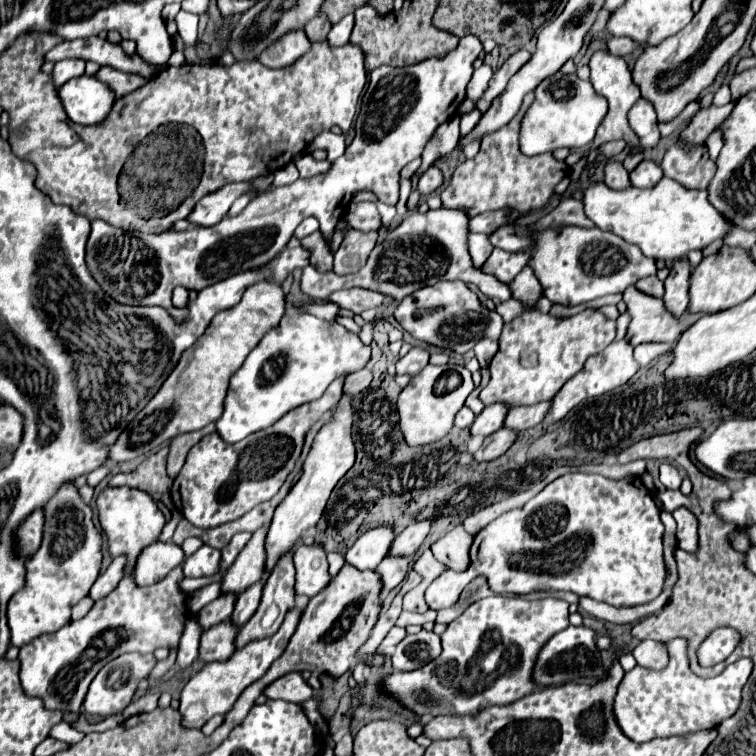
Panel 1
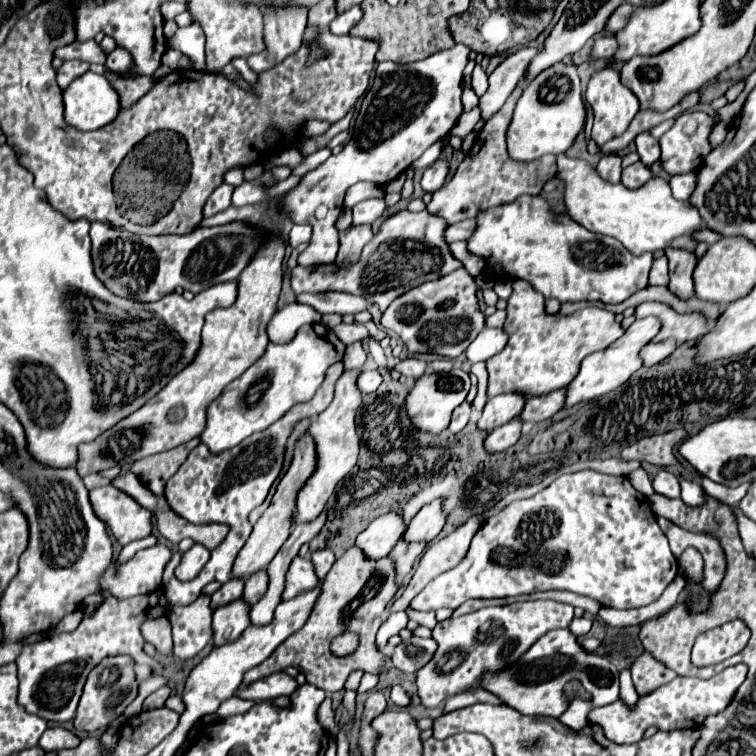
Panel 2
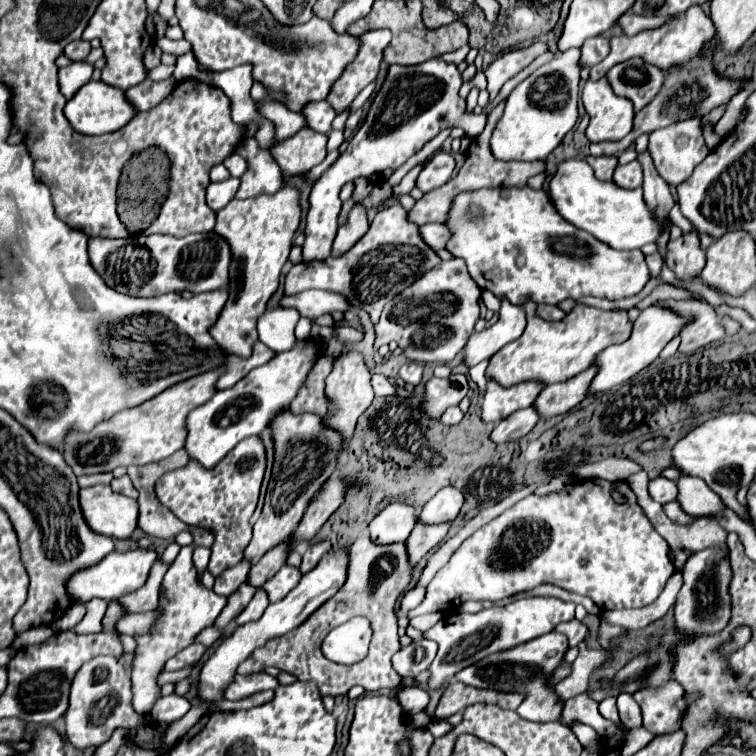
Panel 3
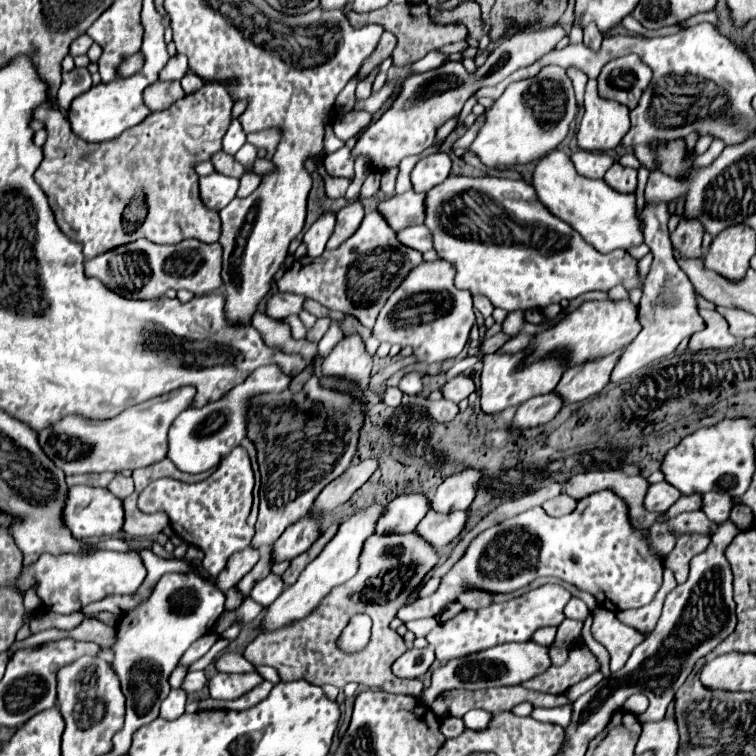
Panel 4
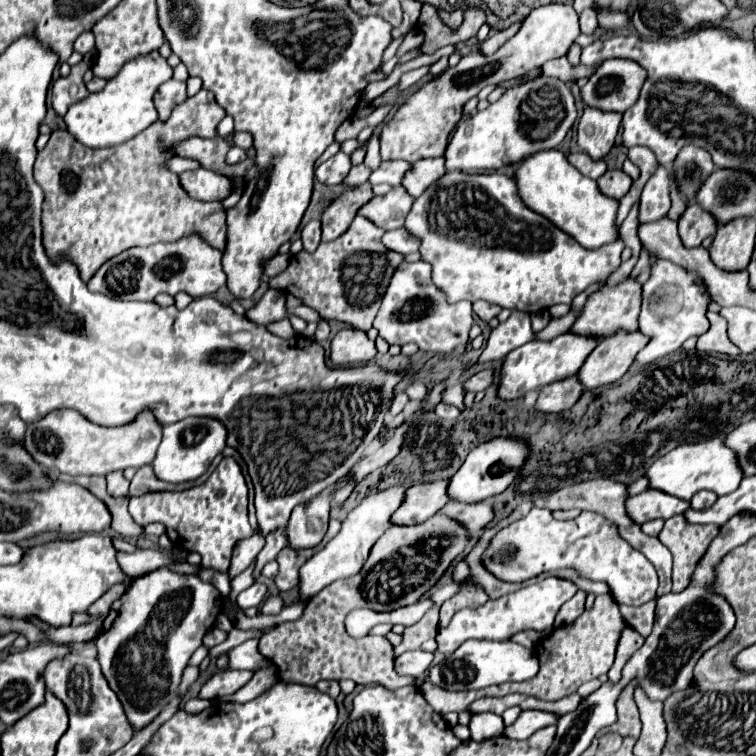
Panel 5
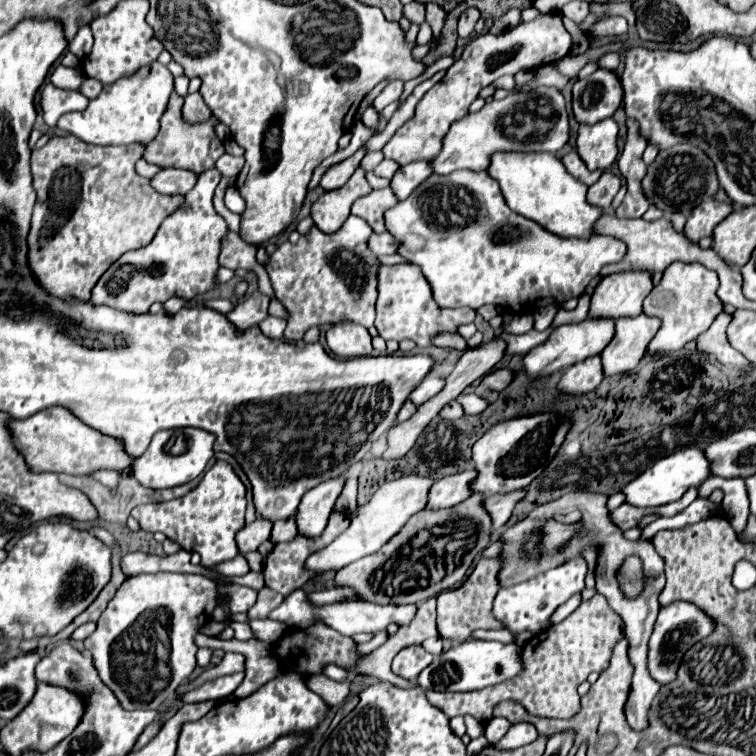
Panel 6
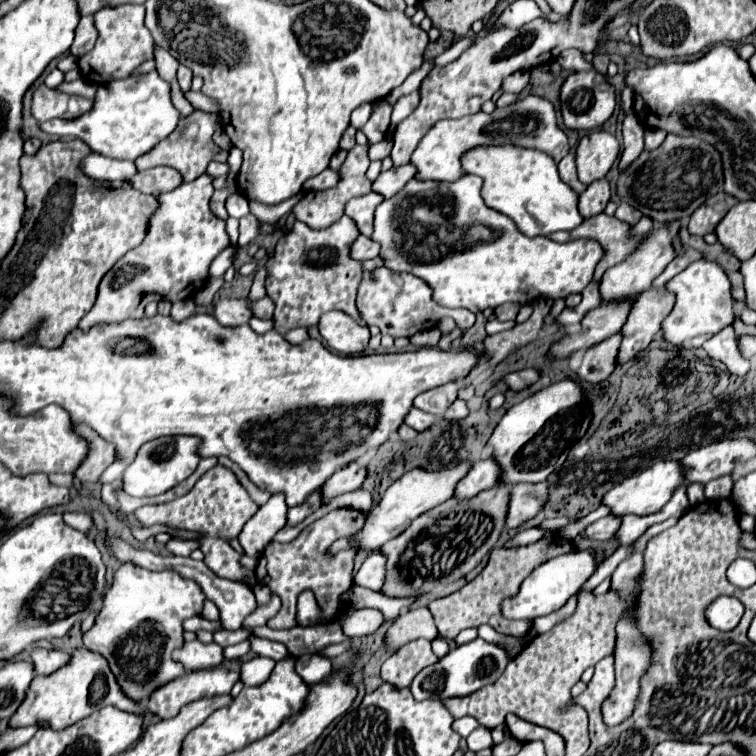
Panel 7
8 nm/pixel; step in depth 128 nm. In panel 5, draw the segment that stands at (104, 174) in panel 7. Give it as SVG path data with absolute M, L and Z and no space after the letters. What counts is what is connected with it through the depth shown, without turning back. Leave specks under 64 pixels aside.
M176 156L176 158L172 158L170 162L168 162L168 168L172 170L172 172L186 172L186 170L198 170L200 168L200 164L196 164L196 160L186 160L186 158L180 158L180 156Z

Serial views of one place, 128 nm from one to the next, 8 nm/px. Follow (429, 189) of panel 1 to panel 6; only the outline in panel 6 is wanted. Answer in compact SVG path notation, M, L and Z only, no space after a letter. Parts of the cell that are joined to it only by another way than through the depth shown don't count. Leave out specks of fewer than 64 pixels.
M412 162L412 164L402 166L394 174L390 186L400 200L406 200L422 184L422 180L428 176L432 176L432 164L430 162Z

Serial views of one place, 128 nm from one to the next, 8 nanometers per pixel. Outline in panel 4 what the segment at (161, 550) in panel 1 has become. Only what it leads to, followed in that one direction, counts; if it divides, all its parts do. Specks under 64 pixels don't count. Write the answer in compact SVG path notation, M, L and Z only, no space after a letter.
M98 550L84 556L82 554L62 554L62 556L42 554L36 564L24 568L18 580L18 588L26 592L32 584L38 582L38 596L42 598L48 610L58 614L72 614L82 606L102 600L110 594L132 594L138 590L144 578L146 578L146 568L136 550L128 550L128 552Z

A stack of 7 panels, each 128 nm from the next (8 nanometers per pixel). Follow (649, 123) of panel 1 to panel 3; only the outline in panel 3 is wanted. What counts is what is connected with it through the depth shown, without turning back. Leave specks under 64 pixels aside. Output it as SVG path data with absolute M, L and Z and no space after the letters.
M648 150L638 154L638 162L644 168L644 200L648 200L650 208L658 210L658 216L666 216L670 212L670 208L674 206L668 184L664 180L660 180Z

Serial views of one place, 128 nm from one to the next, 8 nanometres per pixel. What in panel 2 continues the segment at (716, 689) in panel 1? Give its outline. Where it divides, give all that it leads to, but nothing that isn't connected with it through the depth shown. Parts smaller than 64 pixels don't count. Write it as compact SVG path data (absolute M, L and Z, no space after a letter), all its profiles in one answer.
M736 664L726 668L724 672L716 674L710 680L694 678L694 676L676 676L672 682L656 688L650 694L638 696L638 702L634 706L628 706L624 700L616 700L608 706L594 708L588 714L588 720L602 726L608 740L616 744L634 744L640 742L644 732L650 726L656 726L658 730L682 730L682 728L700 728L700 724L714 714L720 714L728 708L732 702L732 696L736 694L738 686L744 682L748 674L746 664Z

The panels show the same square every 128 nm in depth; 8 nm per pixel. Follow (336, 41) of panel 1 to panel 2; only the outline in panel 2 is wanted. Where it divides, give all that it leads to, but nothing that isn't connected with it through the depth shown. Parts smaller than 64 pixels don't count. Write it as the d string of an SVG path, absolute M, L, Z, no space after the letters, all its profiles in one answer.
M352 6L350 10L346 10L344 14L340 14L340 16L336 16L336 18L332 20L330 32L332 32L332 34L348 34L350 28L352 28L354 24L358 24L360 18L362 18L360 6Z

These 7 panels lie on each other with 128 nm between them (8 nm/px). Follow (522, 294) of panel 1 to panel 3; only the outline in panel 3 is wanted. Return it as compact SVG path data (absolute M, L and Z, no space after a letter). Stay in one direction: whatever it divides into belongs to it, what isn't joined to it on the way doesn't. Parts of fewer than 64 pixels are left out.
M526 300L524 304L520 304L520 308L526 312L526 320L528 320L524 334L518 340L506 344L502 350L498 350L490 358L486 368L486 376L490 380L500 382L504 388L528 380L544 382L546 386L556 384L560 380L568 380L590 368L592 360L600 350L628 340L632 330L626 312L604 312L600 308L592 308L586 304L578 304L572 312L568 312L558 322L542 320L536 314L538 304L534 300Z

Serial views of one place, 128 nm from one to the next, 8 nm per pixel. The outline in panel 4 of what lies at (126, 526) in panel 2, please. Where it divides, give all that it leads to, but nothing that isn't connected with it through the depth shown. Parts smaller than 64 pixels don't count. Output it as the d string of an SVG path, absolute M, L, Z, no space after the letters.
M72 486L68 492L66 508L64 508L64 522L70 528L70 532L80 540L116 536L122 532L122 526L124 526L124 506L120 498L108 492L108 488Z

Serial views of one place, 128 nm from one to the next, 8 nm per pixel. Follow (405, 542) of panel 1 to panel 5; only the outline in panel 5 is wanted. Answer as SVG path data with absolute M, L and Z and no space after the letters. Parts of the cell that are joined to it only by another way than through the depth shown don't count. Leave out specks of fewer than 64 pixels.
M500 438L500 440L490 440L486 444L476 446L468 454L460 470L450 478L450 484L448 484L450 500L462 500L462 504L472 504L500 494L514 482L526 456L528 456L528 448L522 440Z

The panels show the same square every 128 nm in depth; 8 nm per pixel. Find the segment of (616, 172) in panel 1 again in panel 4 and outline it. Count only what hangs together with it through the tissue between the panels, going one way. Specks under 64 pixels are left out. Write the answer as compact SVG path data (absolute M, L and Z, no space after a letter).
M578 150L572 154L572 162L576 170L588 178L602 178L606 170L614 164L614 158L606 152L592 152L592 150Z

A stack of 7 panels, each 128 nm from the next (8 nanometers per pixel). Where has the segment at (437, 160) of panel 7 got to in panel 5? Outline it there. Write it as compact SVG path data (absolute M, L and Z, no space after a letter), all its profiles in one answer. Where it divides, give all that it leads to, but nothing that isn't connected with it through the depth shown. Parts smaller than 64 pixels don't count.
M540 76L518 88L508 88L498 102L458 124L444 154L446 170L498 170L522 162L536 152L556 148L572 128L576 116L570 86L558 78Z

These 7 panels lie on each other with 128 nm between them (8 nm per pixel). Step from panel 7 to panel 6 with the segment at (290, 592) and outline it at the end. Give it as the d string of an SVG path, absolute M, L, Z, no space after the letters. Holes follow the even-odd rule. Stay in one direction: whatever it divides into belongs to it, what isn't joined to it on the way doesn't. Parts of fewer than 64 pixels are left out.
M334 512L334 514L330 516L328 526L326 526L326 530L324 530L324 534L322 534L322 536L318 536L318 538L304 538L304 536L296 536L292 542L276 544L276 546L274 546L274 550L268 554L266 568L264 568L266 586L268 586L268 588L272 588L272 590L276 590L276 592L280 592L282 596L288 596L288 594L290 594L290 592L294 592L296 588L304 586L304 584L306 584L306 580L310 580L310 578L314 576L312 572L308 572L308 570L304 568L306 558L308 558L312 552L316 552L318 548L328 546L328 544L330 544L338 534L342 534L342 532L348 528L348 524L350 524L350 516L348 516L348 514L344 514L344 512ZM267 618L263 620L252 620L250 622L250 628L252 628L252 632L256 632L256 638L258 640L272 644L272 642L276 642L280 638L282 632L286 632L288 626L284 626L282 622Z

